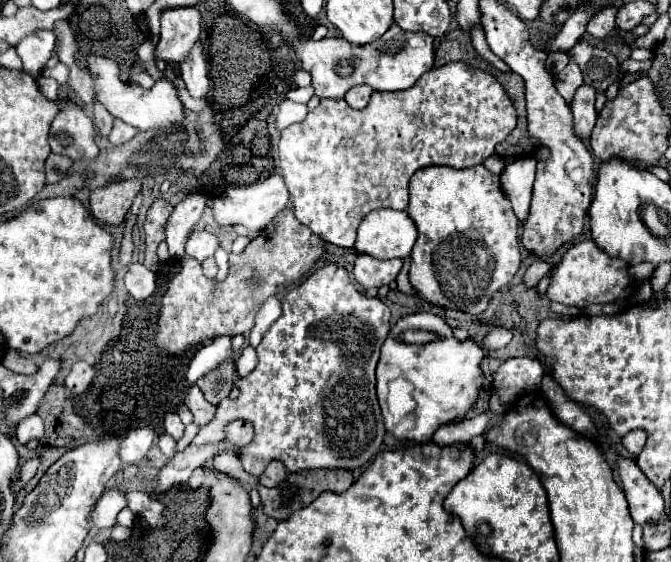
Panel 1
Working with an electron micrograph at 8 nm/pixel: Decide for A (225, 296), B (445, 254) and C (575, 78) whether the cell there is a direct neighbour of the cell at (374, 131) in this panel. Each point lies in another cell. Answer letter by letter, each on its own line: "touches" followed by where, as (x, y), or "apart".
A: touches (306, 225)
B: touches (432, 165)
C: apart

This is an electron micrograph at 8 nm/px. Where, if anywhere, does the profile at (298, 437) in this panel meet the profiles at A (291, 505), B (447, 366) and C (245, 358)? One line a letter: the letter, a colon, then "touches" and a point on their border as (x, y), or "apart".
A: touches (322, 468)
B: touches (376, 381)
C: touches (255, 366)

